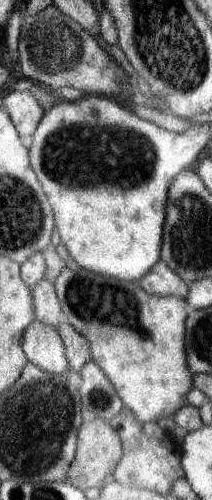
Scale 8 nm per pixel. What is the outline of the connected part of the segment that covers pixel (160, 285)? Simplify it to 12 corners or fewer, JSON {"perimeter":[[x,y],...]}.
{"perimeter":[[163,260],[139,280],[159,297],[188,300],[191,288]]}

